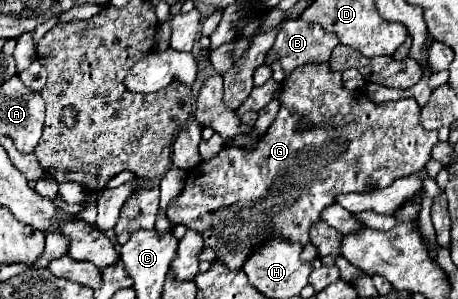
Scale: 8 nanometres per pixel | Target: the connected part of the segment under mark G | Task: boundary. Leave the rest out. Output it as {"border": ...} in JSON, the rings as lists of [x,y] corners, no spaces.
{"border":[[[303,64],[303,68],[295,68],[287,74],[279,96],[279,114],[259,138],[257,146],[225,146],[215,158],[203,160],[197,170],[193,168],[187,174],[179,198],[167,208],[171,224],[183,224],[199,232],[203,240],[207,240],[207,246],[217,254],[217,262],[227,264],[229,270],[243,268],[253,250],[275,236],[301,244],[303,262],[315,260],[319,250],[309,240],[309,228],[321,220],[321,212],[327,206],[337,204],[339,194],[363,194],[419,172],[431,160],[431,148],[437,144],[437,132],[425,130],[419,124],[419,106],[415,98],[377,104],[365,94],[347,92],[341,84],[341,74],[331,70],[329,64]]]}

